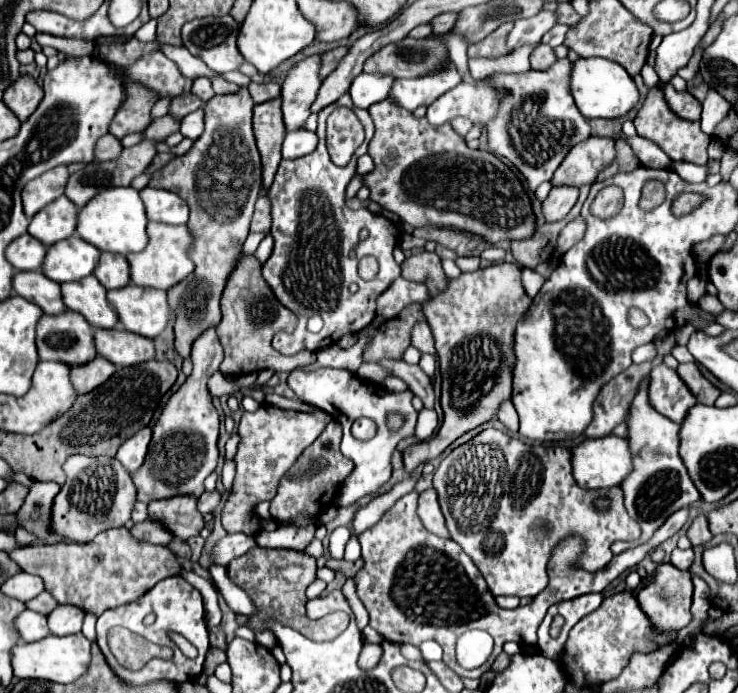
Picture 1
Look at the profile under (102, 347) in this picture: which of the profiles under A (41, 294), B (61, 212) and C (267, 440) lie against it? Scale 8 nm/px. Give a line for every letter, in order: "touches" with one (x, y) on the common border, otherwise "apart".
A: apart
B: apart
C: apart

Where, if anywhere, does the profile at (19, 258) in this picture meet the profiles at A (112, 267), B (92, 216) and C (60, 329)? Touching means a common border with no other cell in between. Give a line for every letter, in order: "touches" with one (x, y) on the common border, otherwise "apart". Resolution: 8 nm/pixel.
A: apart
B: apart
C: apart

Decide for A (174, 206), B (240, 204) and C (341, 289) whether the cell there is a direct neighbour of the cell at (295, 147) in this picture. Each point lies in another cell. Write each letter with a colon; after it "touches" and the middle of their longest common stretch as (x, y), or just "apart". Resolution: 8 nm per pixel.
A: apart
B: apart
C: touches (307, 154)

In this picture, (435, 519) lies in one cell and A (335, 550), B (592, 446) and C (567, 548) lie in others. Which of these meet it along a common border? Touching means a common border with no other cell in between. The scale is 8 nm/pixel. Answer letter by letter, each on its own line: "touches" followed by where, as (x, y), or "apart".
A: apart
B: apart
C: touches (424, 525)

